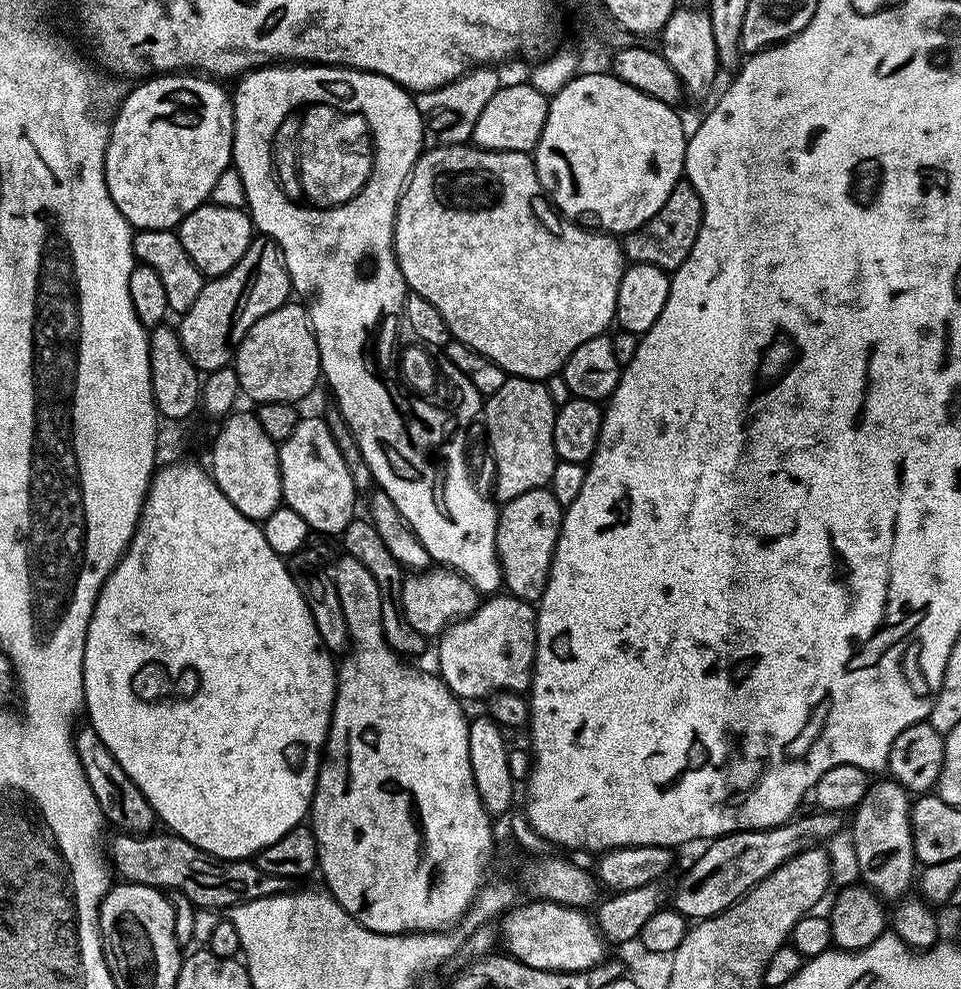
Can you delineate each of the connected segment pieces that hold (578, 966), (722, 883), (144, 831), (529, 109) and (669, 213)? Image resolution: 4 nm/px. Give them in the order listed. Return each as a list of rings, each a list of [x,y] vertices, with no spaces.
[[[528,902],[525,908],[520,908],[521,906],[513,907],[511,910],[505,912],[502,916],[502,922],[504,925],[501,926],[500,932],[504,935],[504,944],[506,947],[507,955],[511,956],[514,960],[521,960],[526,966],[531,968],[546,968],[550,972],[581,972],[587,968],[593,968],[596,964],[601,963],[605,959],[606,953],[604,953],[604,948],[606,949],[606,941],[600,934],[599,928],[596,927],[593,917],[589,915],[587,911],[581,910],[579,908],[567,908],[561,904],[549,904],[547,902]]]
[[[817,811],[813,820],[793,819],[777,828],[763,828],[753,832],[732,832],[709,843],[708,848],[692,864],[692,869],[676,884],[676,893],[670,900],[671,907],[681,912],[689,921],[705,920],[731,904],[736,903],[758,882],[778,870],[792,856],[813,842],[824,842],[841,831],[841,817],[835,812]]]
[[[84,726],[84,729],[77,731],[74,736],[76,742],[76,753],[82,762],[82,770],[86,774],[86,782],[90,782],[90,790],[94,790],[94,798],[100,807],[100,815],[105,821],[108,820],[124,834],[131,834],[137,838],[149,835],[152,827],[157,827],[158,817],[156,811],[146,802],[142,790],[134,786],[130,774],[118,766],[118,762],[106,750],[106,746],[98,738],[98,734],[91,726]]]
[[[531,82],[524,84],[505,83],[486,102],[482,114],[471,121],[471,143],[487,152],[527,152],[535,153],[538,142],[542,138],[542,130],[546,126],[549,97],[544,95]]]
[[[681,178],[674,186],[674,190],[670,190],[670,198],[666,198],[662,210],[658,210],[654,218],[650,218],[642,226],[638,226],[623,237],[622,251],[631,263],[674,270],[682,266],[682,262],[686,262],[698,238],[703,217],[702,198],[698,198],[698,190],[694,190],[694,186],[687,178]]]

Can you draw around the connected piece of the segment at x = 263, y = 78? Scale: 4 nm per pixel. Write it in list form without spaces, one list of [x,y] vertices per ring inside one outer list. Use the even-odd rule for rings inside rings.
[[[303,62],[265,64],[262,68],[243,73],[235,84],[236,92],[234,88],[232,96],[231,167],[238,170],[242,186],[246,186],[246,211],[252,217],[255,231],[280,247],[288,276],[292,280],[292,292],[300,296],[316,296],[308,308],[308,318],[312,321],[312,333],[316,335],[320,371],[336,395],[335,407],[353,432],[362,457],[372,471],[375,487],[386,493],[394,506],[398,506],[398,514],[406,518],[422,546],[426,546],[433,562],[466,577],[481,594],[499,593],[502,569],[496,547],[496,531],[500,525],[500,513],[497,505],[476,489],[472,472],[468,469],[468,456],[464,453],[468,448],[468,427],[472,419],[475,416],[477,419],[482,412],[480,392],[474,390],[474,382],[470,382],[470,378],[466,378],[458,366],[448,368],[448,372],[452,372],[452,380],[456,380],[455,391],[460,395],[460,401],[455,405],[456,416],[447,416],[446,407],[435,408],[416,396],[407,396],[396,381],[396,368],[392,365],[396,323],[401,323],[404,298],[410,291],[396,261],[392,228],[396,224],[400,193],[404,191],[416,159],[426,148],[426,120],[416,105],[413,93],[382,74],[363,72],[361,68]],[[312,104],[325,104],[343,112],[360,113],[368,123],[374,145],[372,169],[360,192],[345,204],[332,208],[303,208],[295,204],[280,189],[272,173],[272,143],[276,140],[276,131],[295,108],[300,110]]]

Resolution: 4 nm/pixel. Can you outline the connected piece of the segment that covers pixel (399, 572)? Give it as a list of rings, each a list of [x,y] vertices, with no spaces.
[[[354,518],[344,527],[342,539],[344,539],[343,551],[347,555],[353,556],[378,582],[378,594],[382,598],[382,630],[384,640],[401,657],[420,656],[427,650],[429,641],[414,626],[410,626],[410,621],[406,618],[406,610],[402,610],[402,586],[406,575],[405,569],[400,567],[400,563],[390,554],[390,550],[382,543],[382,538],[378,535],[378,530],[371,522],[371,519]]]

